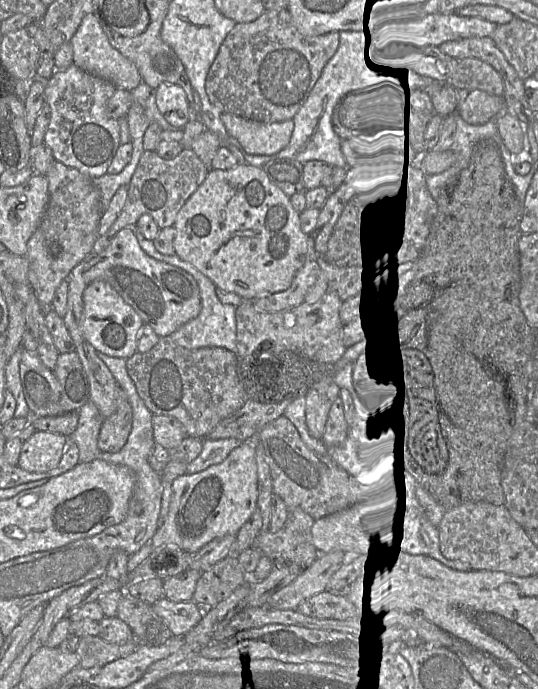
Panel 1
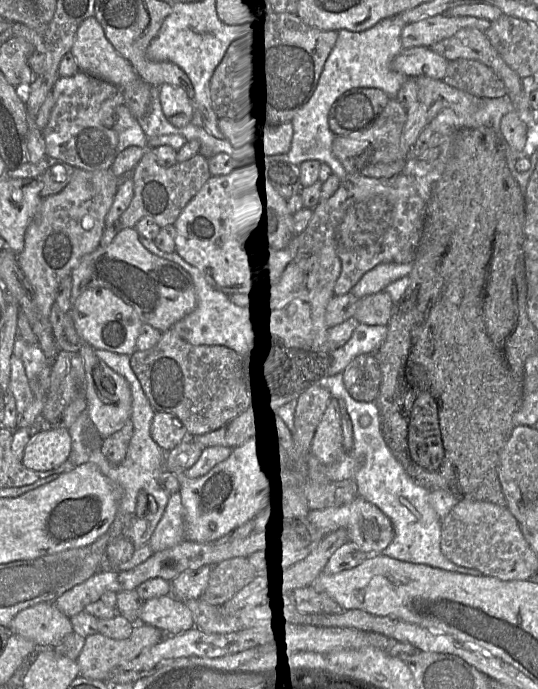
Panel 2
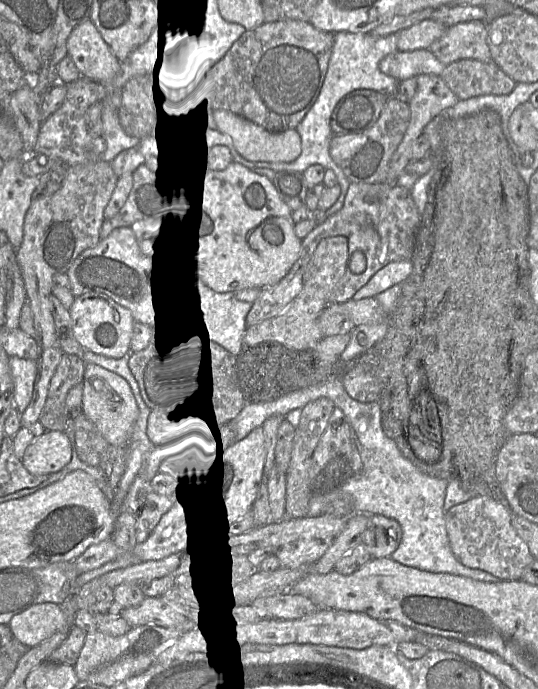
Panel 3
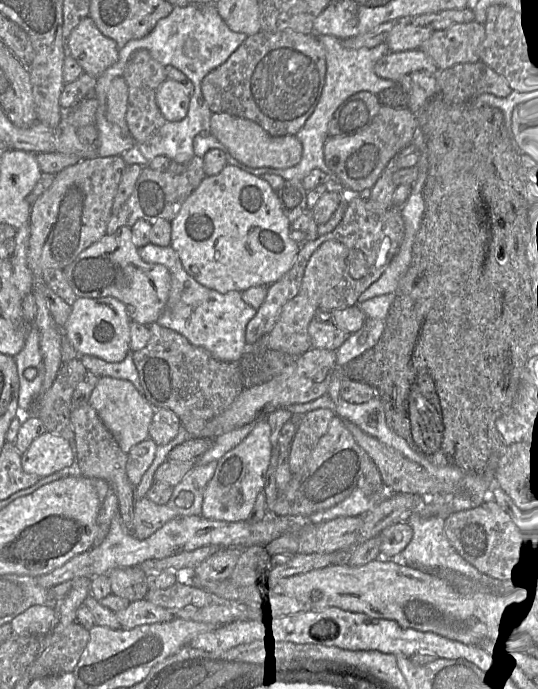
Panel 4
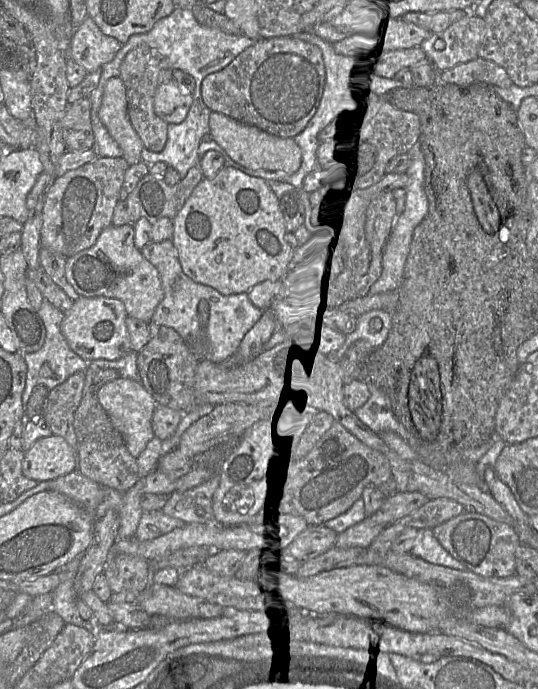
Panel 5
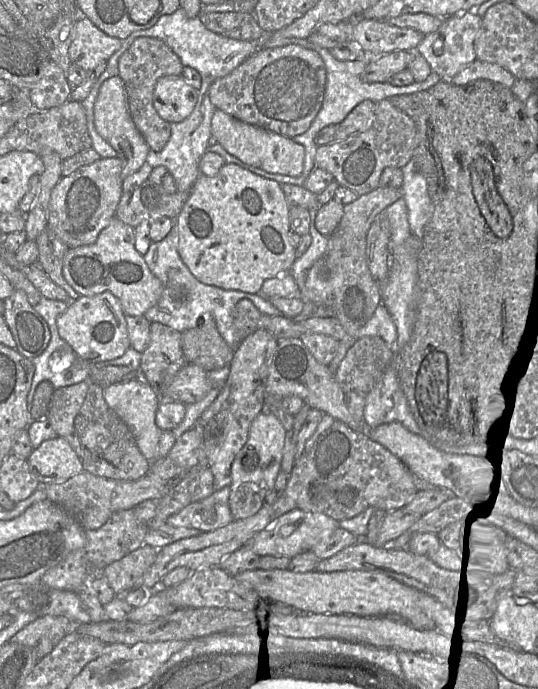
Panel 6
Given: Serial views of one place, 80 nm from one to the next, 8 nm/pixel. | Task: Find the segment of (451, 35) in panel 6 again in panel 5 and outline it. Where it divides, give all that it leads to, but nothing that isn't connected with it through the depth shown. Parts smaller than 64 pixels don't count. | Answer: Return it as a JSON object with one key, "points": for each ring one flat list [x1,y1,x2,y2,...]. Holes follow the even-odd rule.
{"points":[[469,12,439,33,430,34,419,45,434,68,443,72,478,58,478,49,484,35,484,19],[441,39,445,47,436,51,433,43]]}

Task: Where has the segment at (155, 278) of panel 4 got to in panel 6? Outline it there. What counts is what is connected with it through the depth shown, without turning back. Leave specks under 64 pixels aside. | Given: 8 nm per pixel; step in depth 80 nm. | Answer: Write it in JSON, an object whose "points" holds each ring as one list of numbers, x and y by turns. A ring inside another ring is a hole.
{"points":[[116,217,100,232,94,243,67,251,63,262,63,275,80,296,94,296,103,292,113,294,121,303,125,315,143,316,158,302,162,293,159,279,149,269,144,256,135,248,135,228]]}

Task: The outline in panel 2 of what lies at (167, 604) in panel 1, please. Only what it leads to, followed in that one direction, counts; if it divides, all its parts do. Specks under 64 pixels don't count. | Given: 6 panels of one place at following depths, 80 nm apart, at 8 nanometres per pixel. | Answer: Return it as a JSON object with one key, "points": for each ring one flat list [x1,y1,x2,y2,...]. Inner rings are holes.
{"points":[[171,594,145,600,140,611,139,622,152,625,169,635,194,627,189,608,182,600]]}

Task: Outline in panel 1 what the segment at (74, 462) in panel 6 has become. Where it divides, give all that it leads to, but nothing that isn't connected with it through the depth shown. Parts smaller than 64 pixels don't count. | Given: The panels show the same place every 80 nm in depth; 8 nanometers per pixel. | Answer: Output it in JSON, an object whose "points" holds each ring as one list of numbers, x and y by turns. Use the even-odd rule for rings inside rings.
{"points":[[46,431,35,433,23,444,18,465,29,472,48,472,58,466,68,437]]}

